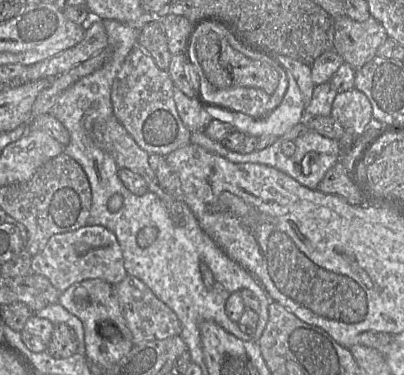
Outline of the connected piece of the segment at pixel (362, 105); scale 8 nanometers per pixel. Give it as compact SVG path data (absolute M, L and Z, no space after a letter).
M355 87L337 93L332 104L331 116L356 136L374 124L369 99Z

